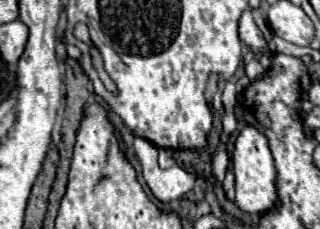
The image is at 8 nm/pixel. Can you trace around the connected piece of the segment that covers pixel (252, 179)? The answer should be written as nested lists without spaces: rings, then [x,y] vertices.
[[[243,127],[237,141],[235,141],[235,149],[231,155],[231,165],[233,165],[233,173],[235,173],[235,203],[241,211],[245,213],[263,213],[269,207],[275,205],[277,199],[277,187],[275,187],[275,163],[273,163],[273,155],[269,151],[269,143],[265,139],[265,135],[261,135],[255,127]]]

